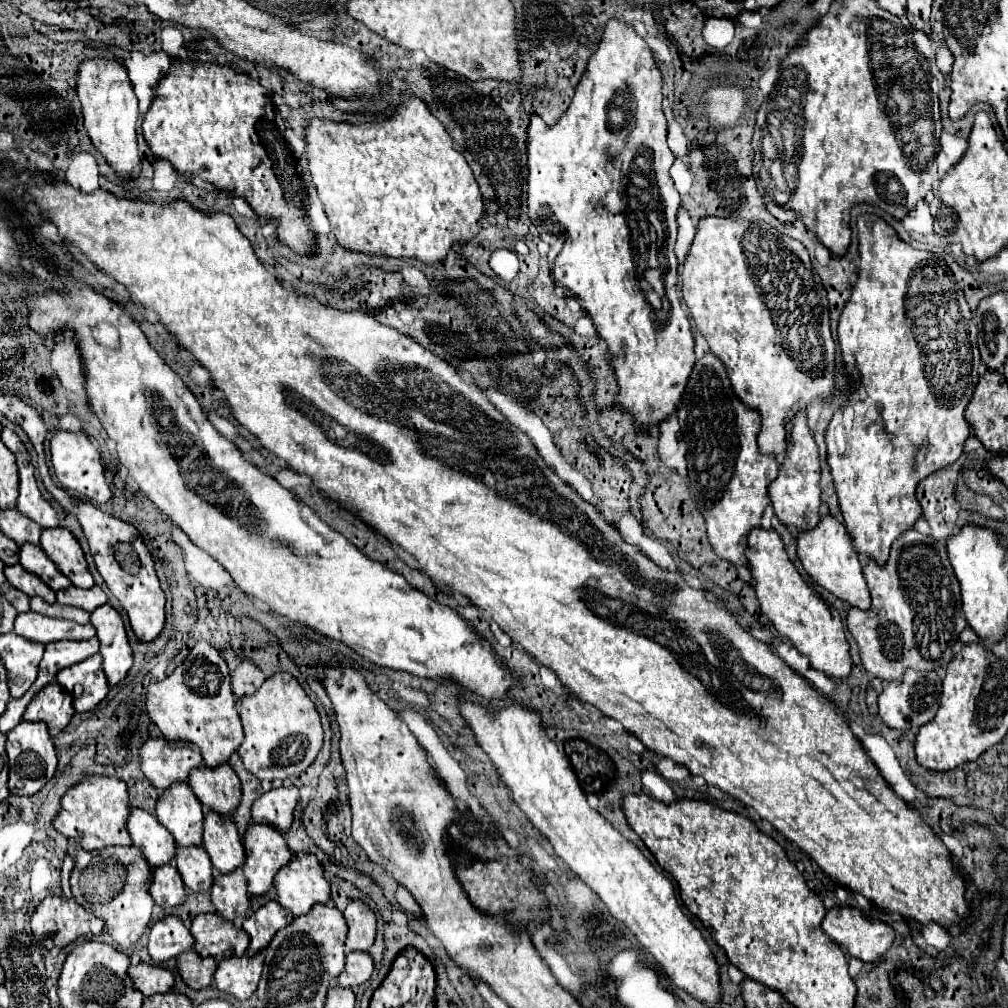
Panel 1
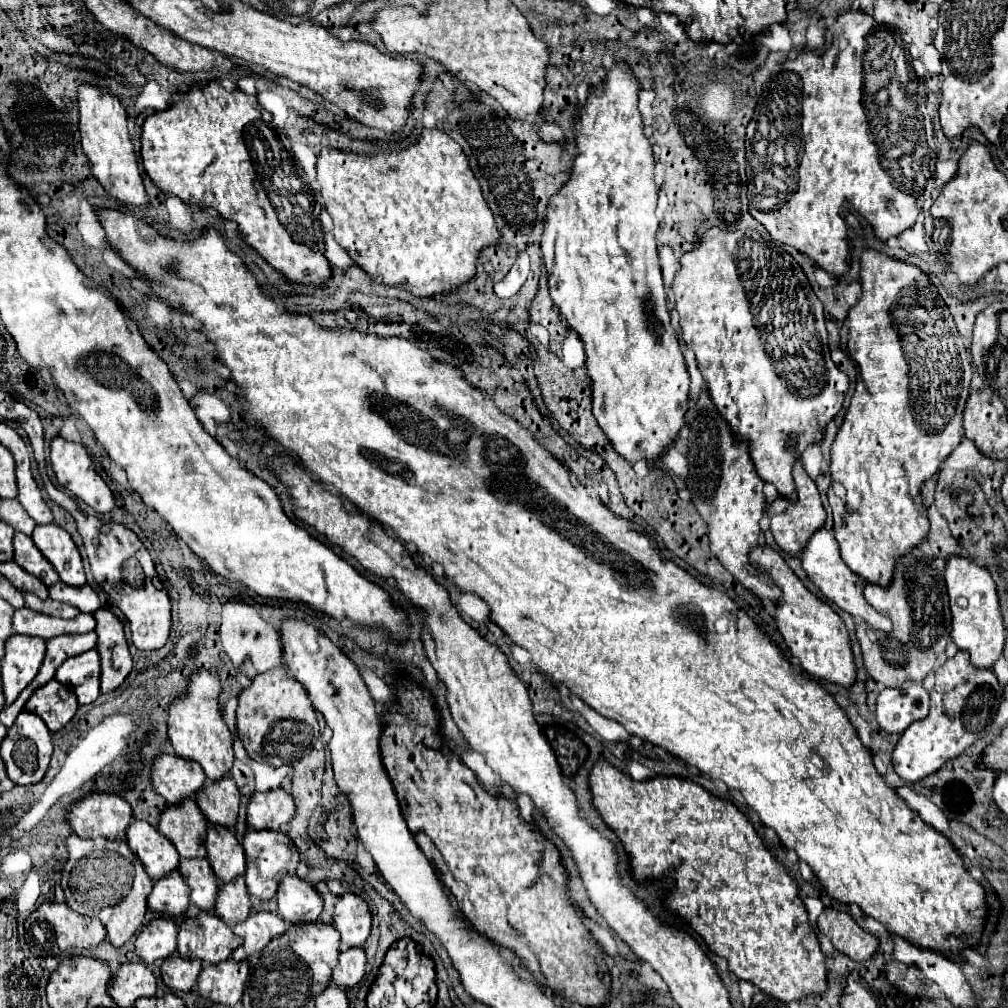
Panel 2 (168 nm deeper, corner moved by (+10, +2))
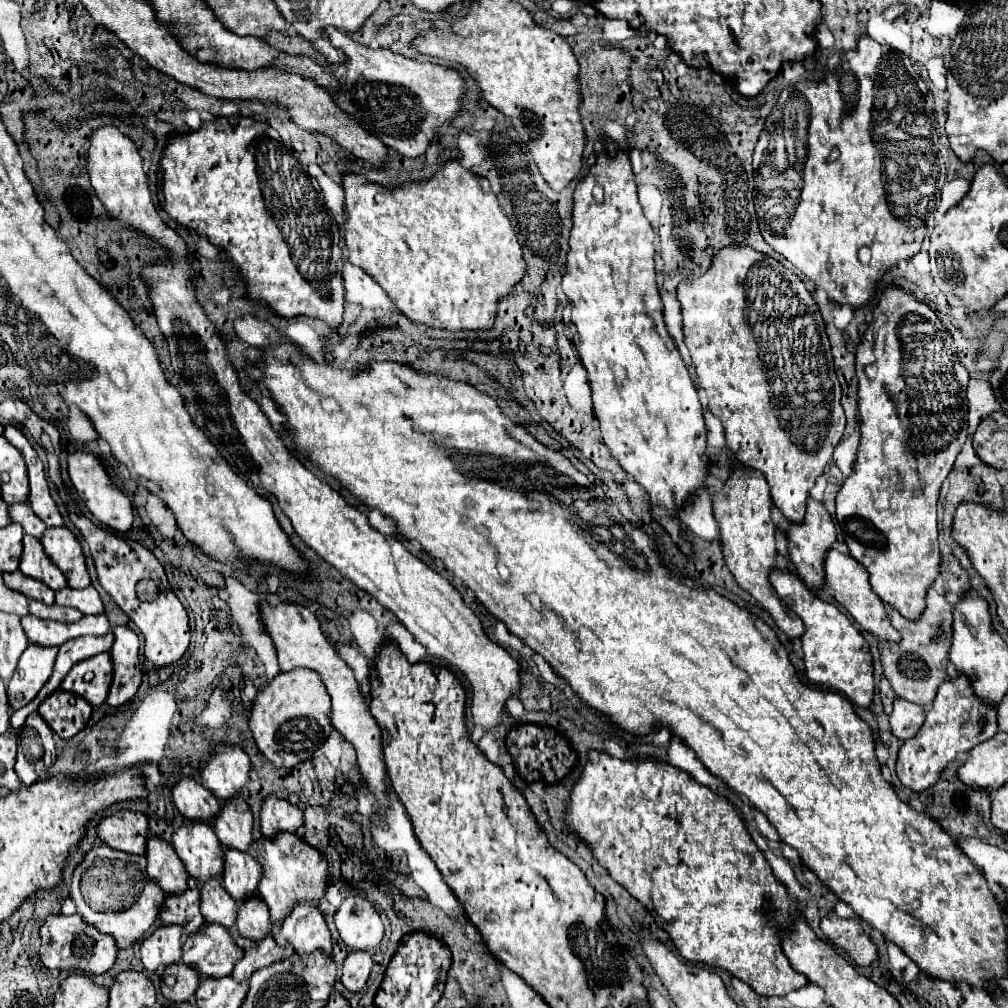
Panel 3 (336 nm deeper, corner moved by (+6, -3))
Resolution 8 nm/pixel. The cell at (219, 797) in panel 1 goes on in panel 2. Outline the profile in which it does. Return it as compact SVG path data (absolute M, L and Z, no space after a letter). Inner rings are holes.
M225 776L223 780L207 784L205 790L201 790L201 794L197 794L195 800L197 800L199 810L211 824L231 828L237 820L239 798L241 798L241 794L239 794L235 782L229 776Z

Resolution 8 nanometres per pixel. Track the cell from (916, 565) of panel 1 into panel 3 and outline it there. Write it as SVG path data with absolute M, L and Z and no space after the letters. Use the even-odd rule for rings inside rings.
M929 589L927 609L919 621L909 621L895 613L895 609L889 609L889 619L903 639L901 643L881 643L885 677L891 681L891 687L899 699L925 707L935 699L937 687L947 679L949 649L953 639L953 607L935 589Z

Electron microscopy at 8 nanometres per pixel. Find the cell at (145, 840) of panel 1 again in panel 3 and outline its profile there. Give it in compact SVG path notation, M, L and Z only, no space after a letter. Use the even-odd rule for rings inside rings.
M149 837L147 841L147 871L149 877L165 891L165 895L181 895L189 875L175 849L161 837Z

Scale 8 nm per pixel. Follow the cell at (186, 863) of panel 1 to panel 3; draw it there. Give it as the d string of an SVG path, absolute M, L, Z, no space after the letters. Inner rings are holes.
M209 879L201 885L201 913L207 923L219 923L219 925L231 929L237 919L237 907L239 907L237 901L225 891L221 879Z

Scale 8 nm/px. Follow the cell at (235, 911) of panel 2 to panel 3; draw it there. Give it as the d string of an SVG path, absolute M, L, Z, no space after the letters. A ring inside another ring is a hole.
M251 897L247 901L239 903L239 917L235 929L245 939L265 939L265 935L271 935L271 917L269 907L257 897Z

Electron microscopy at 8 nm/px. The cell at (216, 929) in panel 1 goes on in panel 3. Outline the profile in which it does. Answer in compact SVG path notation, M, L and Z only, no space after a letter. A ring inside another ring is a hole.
M217 923L205 925L197 935L189 935L183 943L183 963L195 967L207 977L231 975L243 951L233 943L229 931Z

